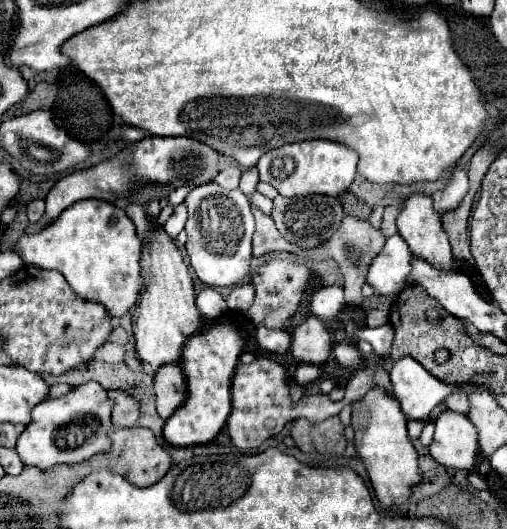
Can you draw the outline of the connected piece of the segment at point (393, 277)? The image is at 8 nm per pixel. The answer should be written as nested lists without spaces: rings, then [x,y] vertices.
[[[400,234],[390,236],[384,250],[374,258],[366,282],[378,294],[392,294],[402,290],[404,278],[410,272],[410,258],[412,252],[408,252],[408,246],[404,240],[400,240]]]

